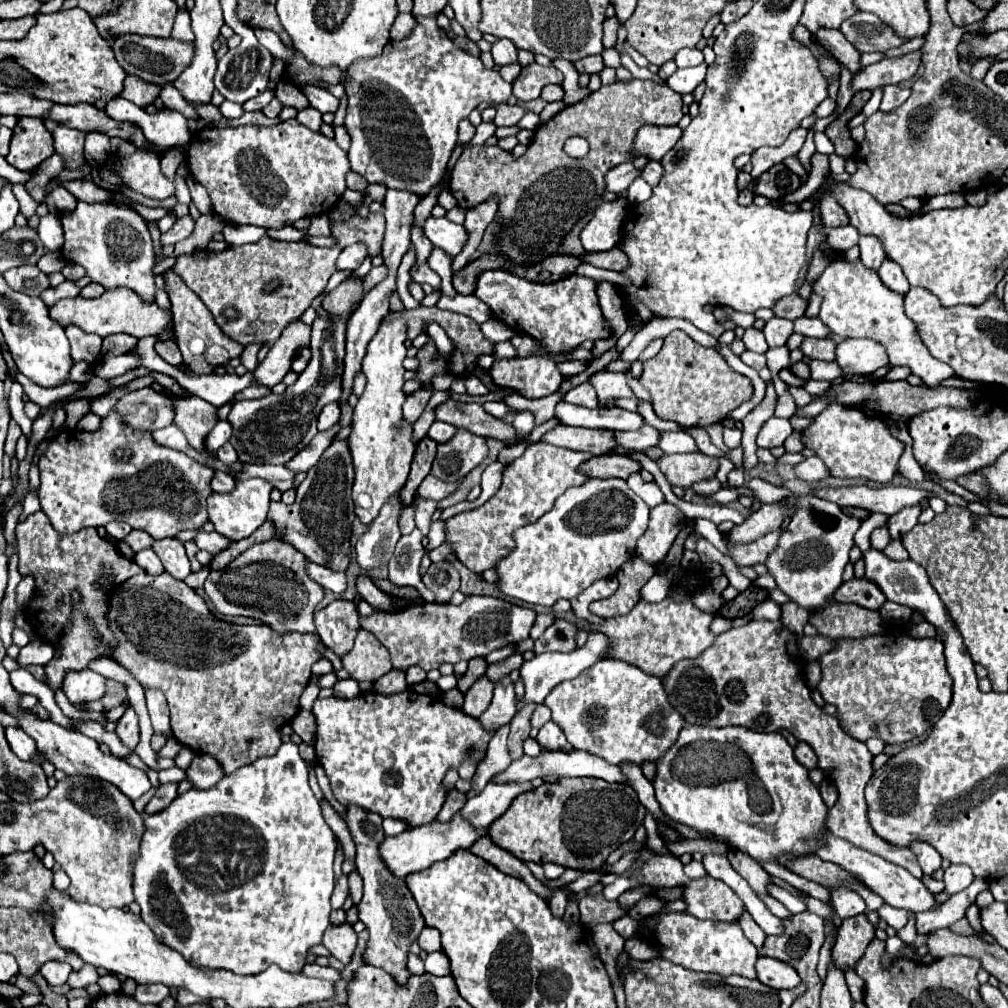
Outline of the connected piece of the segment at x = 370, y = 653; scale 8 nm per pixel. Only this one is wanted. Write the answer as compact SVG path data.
M358 630L354 648L342 658L342 668L358 682L376 682L392 670L388 650L368 630Z

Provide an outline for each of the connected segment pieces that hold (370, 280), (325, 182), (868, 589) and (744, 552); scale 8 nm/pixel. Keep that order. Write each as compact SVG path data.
M382 264L382 266L374 266L374 268L364 276L364 290L368 292L372 286L376 286L378 282L382 282L382 280L386 278L386 274L388 274L388 270L386 270L384 264Z
M298 120L278 122L274 126L236 126L236 128L202 128L194 132L186 162L192 178L200 182L210 198L214 212L230 224L252 224L262 228L292 226L300 218L310 218L332 208L346 190L346 174L350 172L348 156L334 138L310 130Z
M852 578L838 588L834 600L860 604L868 610L878 610L886 602L886 596L882 594L882 590L878 590L878 586L874 586L874 582L866 582L866 578Z
M770 532L758 540L754 540L752 544L736 546L734 550L730 550L730 556L734 558L734 562L738 566L752 566L752 564L764 562L776 544L778 544L778 532Z

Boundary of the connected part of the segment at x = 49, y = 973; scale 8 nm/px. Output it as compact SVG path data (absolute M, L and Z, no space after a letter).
M46 962L40 970L40 974L46 978L50 986L62 986L68 980L70 972L72 968L66 962Z

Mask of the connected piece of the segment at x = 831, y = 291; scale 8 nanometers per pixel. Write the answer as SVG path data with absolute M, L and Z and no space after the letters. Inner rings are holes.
M842 254L834 256L818 280L812 284L812 292L822 298L822 322L830 328L832 334L840 338L870 338L882 344L888 352L890 364L910 366L912 374L924 380L924 386L938 386L942 380L950 378L954 370L928 354L926 344L922 342L914 322L904 314L904 296L894 294L878 278L876 270L862 266L862 260L846 260Z

